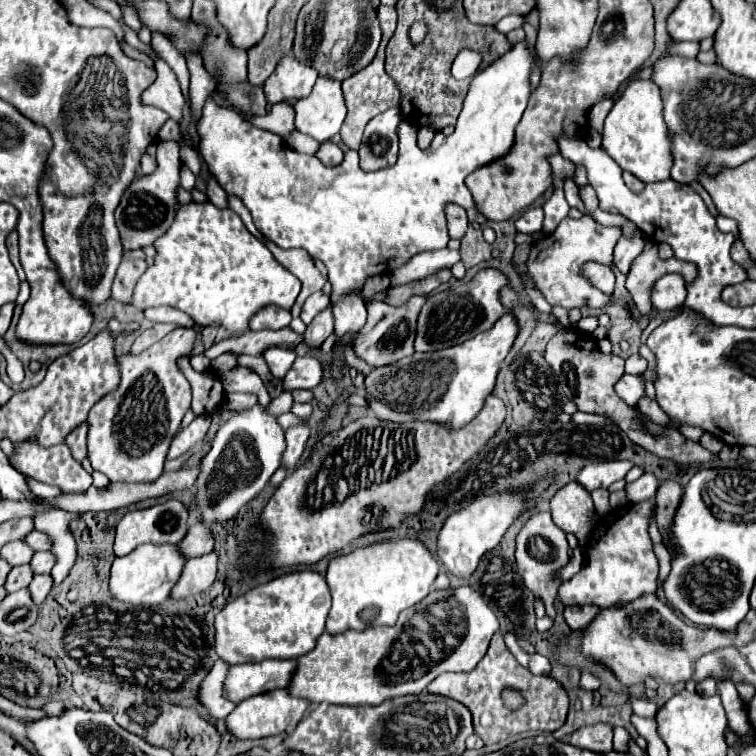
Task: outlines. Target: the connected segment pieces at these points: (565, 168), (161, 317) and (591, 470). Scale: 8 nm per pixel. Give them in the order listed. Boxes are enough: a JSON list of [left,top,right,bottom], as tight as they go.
[[548,155,576,181],[144,306,194,324],[578,460,632,490]]

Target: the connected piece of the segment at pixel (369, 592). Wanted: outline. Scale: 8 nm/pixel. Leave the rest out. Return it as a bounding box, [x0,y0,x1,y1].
[326,540,438,634]

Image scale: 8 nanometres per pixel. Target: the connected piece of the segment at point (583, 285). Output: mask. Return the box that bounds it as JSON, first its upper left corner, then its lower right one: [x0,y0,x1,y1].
[528,218,622,310]

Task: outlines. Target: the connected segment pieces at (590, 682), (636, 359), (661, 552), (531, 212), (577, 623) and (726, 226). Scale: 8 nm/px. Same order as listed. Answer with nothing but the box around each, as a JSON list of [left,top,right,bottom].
[[578,672,600,692],[625,354,648,376],[654,544,670,582],[516,206,544,234],[564,604,600,630],[716,215,738,239]]

